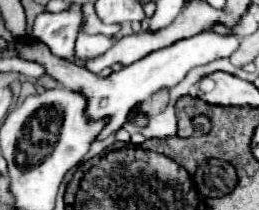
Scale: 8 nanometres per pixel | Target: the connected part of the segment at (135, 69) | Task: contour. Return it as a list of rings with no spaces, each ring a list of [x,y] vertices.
[[[208,31],[208,33],[188,37],[188,39],[180,39],[170,47],[152,51],[146,57],[122,67],[118,73],[110,73],[104,77],[104,75],[94,75],[86,67],[78,67],[66,59],[52,57],[52,53],[48,53],[48,49],[44,49],[44,45],[24,45],[24,43],[16,45],[16,51],[20,53],[20,57],[24,57],[28,61],[42,63],[46,67],[46,73],[52,75],[62,87],[66,87],[74,93],[80,93],[86,99],[86,117],[90,121],[106,119],[106,125],[98,133],[96,141],[102,141],[108,135],[116,133],[126,123],[130,109],[134,105],[140,105],[142,101],[146,101],[158,89],[162,89],[162,87],[170,89],[170,87],[178,85],[192,67],[206,65],[218,57],[230,57],[236,49],[238,49],[238,39],[234,35],[222,37],[222,35],[216,35],[214,31]]]

